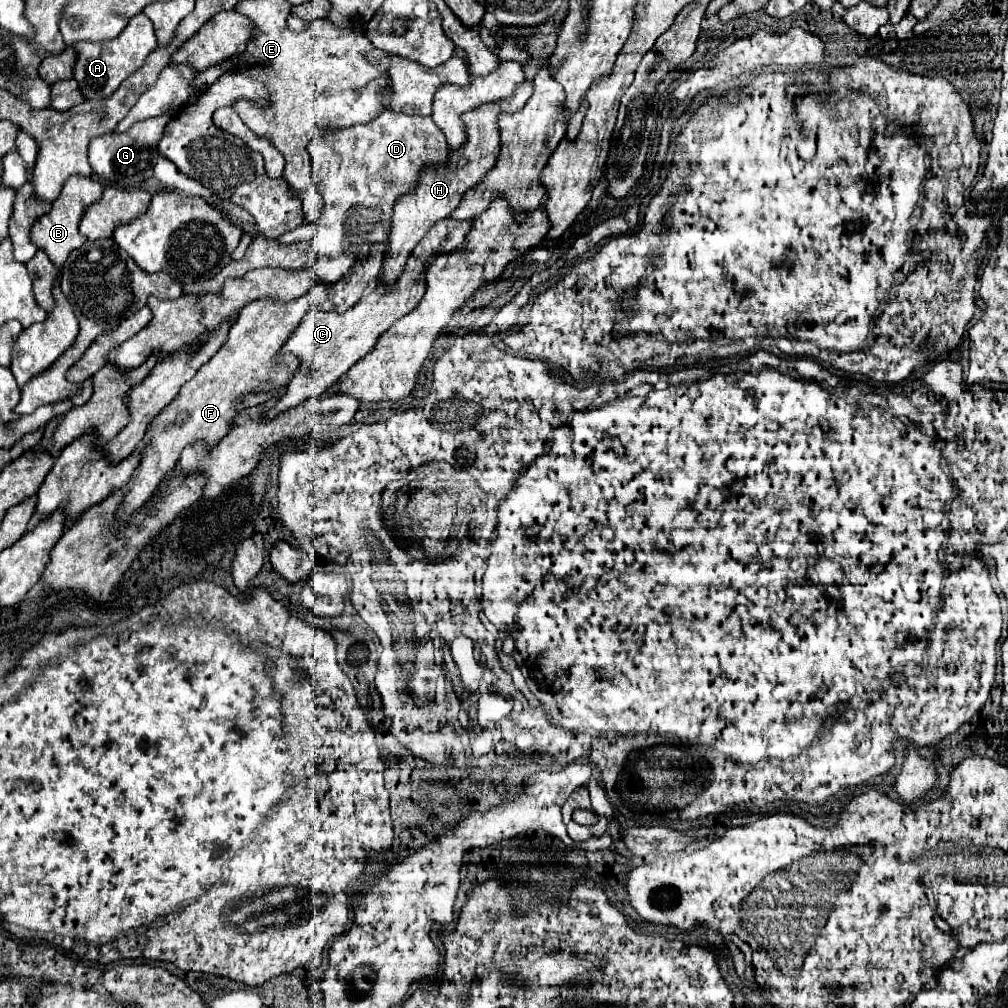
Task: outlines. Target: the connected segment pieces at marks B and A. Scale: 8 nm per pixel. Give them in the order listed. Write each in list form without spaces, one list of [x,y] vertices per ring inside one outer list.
[[[73,175],[71,179],[67,179],[67,185],[63,185],[63,195],[59,195],[59,199],[55,199],[51,211],[47,215],[43,215],[43,219],[39,219],[39,223],[35,223],[35,227],[31,227],[31,243],[35,243],[39,249],[43,249],[55,267],[63,267],[69,253],[79,249],[83,245],[83,241],[87,241],[79,233],[79,221],[81,221],[85,209],[91,203],[99,201],[101,193],[103,193],[103,185],[97,179],[93,179],[93,177],[83,179],[83,175]]]
[[[135,15],[131,23],[111,41],[103,43],[91,43],[91,41],[81,41],[71,45],[77,51],[77,65],[75,65],[75,79],[87,99],[105,99],[111,95],[131,73],[135,73],[147,55],[157,47],[155,31],[147,15]]]

